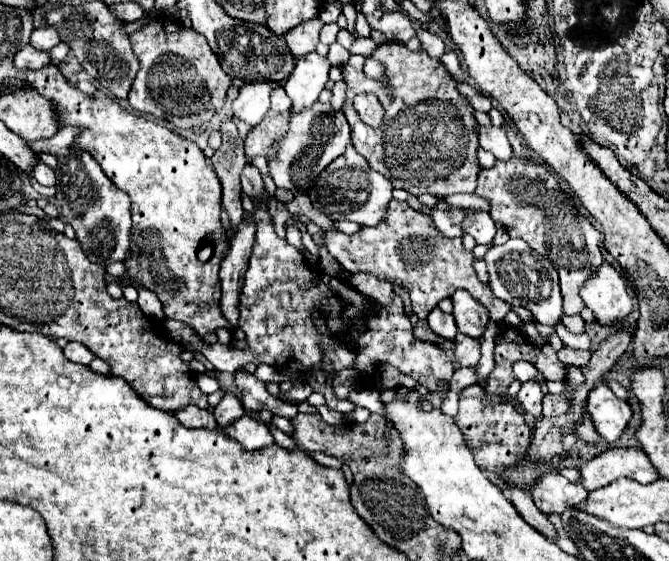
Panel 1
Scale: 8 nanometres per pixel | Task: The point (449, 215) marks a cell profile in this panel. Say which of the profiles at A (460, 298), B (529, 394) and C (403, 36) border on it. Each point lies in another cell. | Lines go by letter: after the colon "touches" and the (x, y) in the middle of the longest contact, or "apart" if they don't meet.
A: apart
B: apart
C: apart

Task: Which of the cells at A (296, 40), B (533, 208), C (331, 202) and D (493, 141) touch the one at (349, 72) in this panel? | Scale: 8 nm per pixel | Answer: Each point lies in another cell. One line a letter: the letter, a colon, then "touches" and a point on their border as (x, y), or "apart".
A: apart
B: touches (476, 180)
C: touches (371, 167)
D: touches (477, 136)

